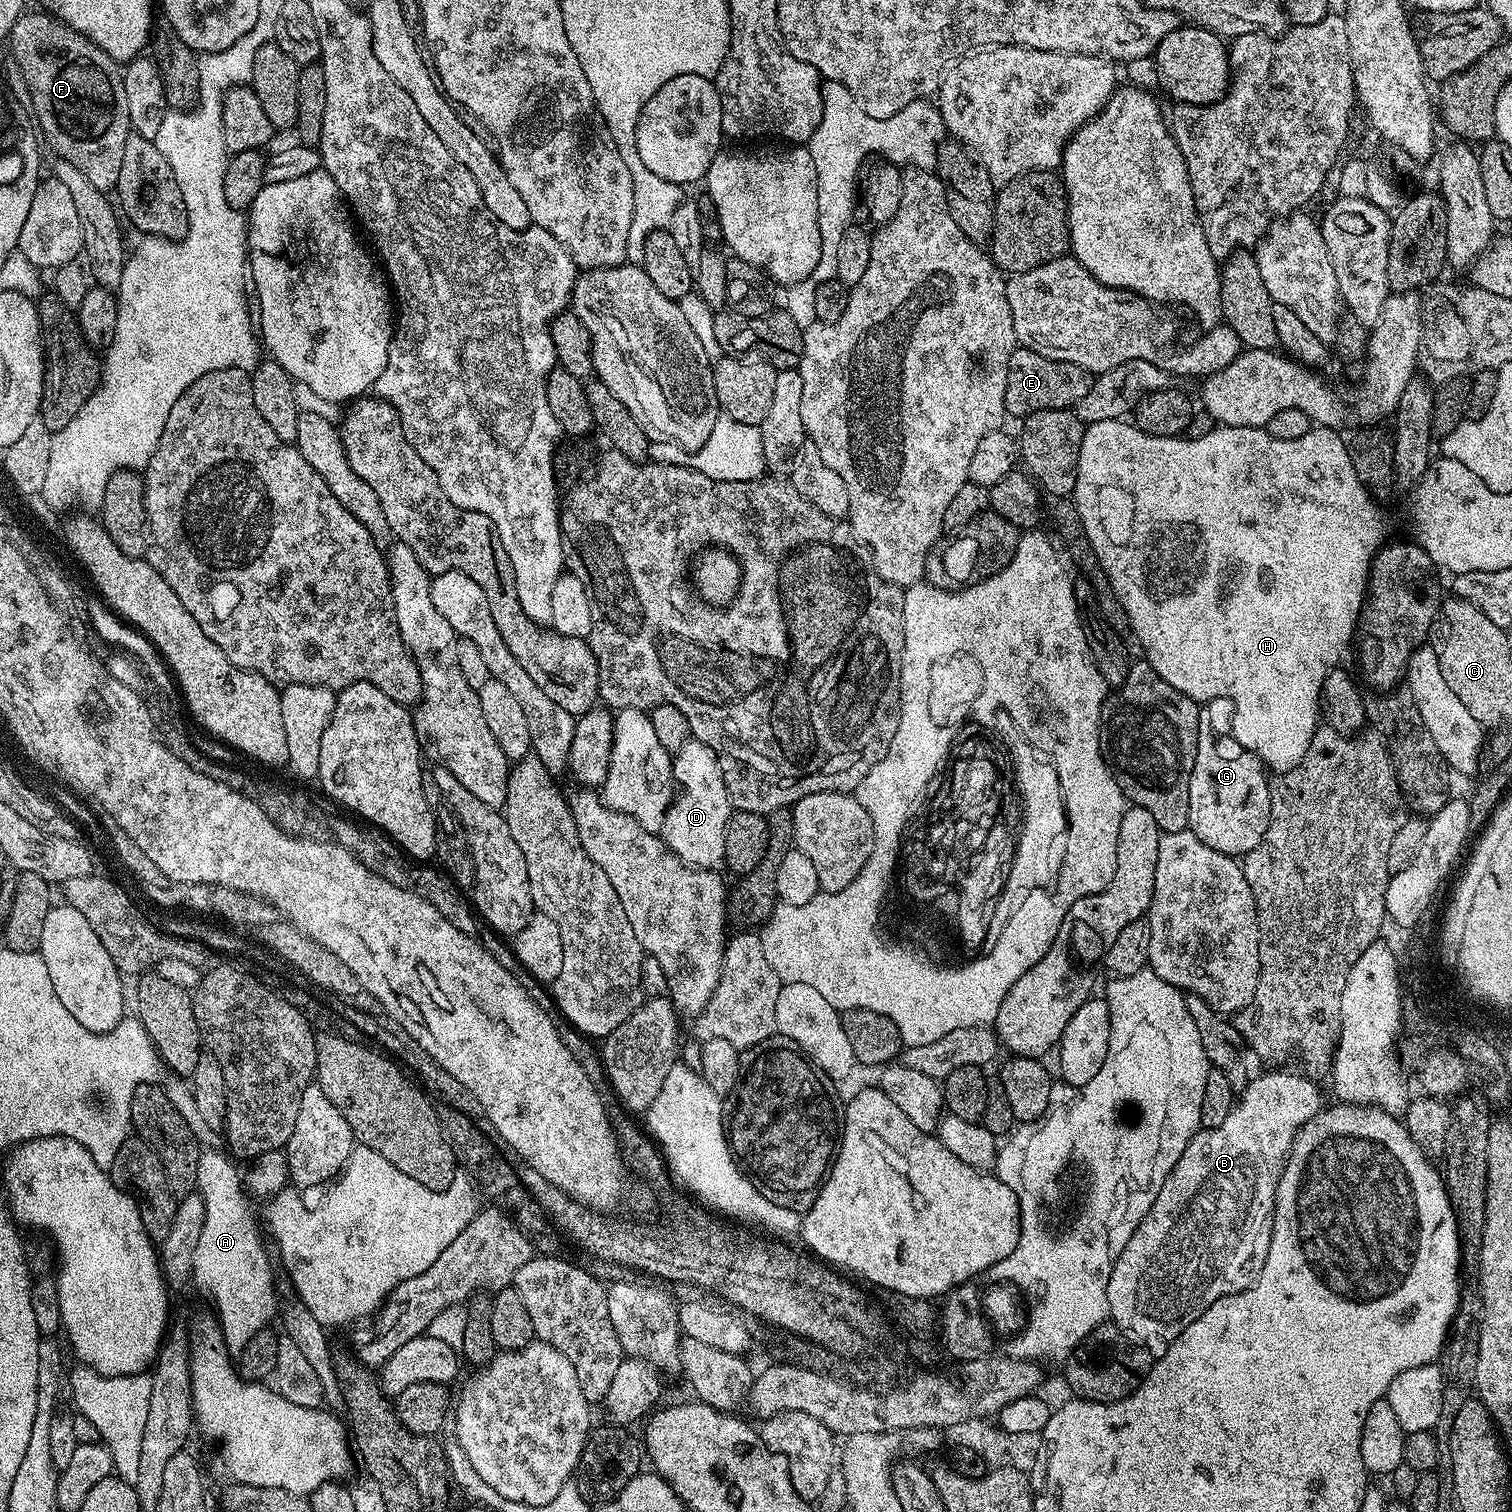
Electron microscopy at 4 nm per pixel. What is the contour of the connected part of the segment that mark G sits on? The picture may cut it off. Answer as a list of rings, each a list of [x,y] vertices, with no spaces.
[[[1208,722],[1201,723],[1198,754],[1190,774],[1190,818],[1188,828],[1210,850],[1242,858],[1266,834],[1270,822],[1270,780],[1255,752],[1248,752],[1230,734],[1215,732]]]

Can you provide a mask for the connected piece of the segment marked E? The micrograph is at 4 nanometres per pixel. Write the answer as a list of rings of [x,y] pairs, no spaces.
[[[1017,346],[1010,354],[1006,370],[1004,411],[1009,417],[1023,418],[1038,410],[1072,410],[1078,402],[1082,402],[1082,398],[1086,398],[1089,383],[1089,373],[1074,366],[1074,362],[1058,362],[1029,348]]]

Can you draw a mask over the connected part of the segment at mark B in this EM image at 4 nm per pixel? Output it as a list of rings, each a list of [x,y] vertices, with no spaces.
[[[1264,1072],[1261,1076],[1253,1075],[1249,1079],[1244,1091],[1239,1093],[1238,1099],[1233,1103],[1230,1115],[1219,1126],[1201,1128],[1194,1134],[1194,1138],[1190,1138],[1186,1150],[1182,1150],[1182,1158],[1178,1158],[1174,1170],[1170,1170],[1166,1182],[1162,1182],[1162,1190],[1158,1190],[1158,1198],[1154,1198],[1154,1206],[1150,1206],[1146,1218],[1142,1218],[1142,1222],[1134,1230],[1130,1242],[1126,1242],[1126,1250],[1122,1250],[1122,1254],[1118,1254],[1118,1262],[1114,1262],[1114,1270],[1110,1274],[1110,1282],[1108,1283],[1108,1315],[1111,1323],[1119,1326],[1131,1340],[1142,1345],[1152,1357],[1164,1356],[1166,1350],[1170,1350],[1174,1338],[1178,1338],[1178,1334],[1182,1334],[1182,1330],[1186,1330],[1186,1326],[1190,1326],[1190,1322],[1194,1322],[1194,1318],[1198,1318],[1210,1305],[1218,1302],[1218,1298],[1238,1294],[1256,1283],[1258,1274],[1266,1262],[1266,1254],[1270,1250],[1276,1191],[1284,1163],[1287,1162],[1292,1149],[1296,1131],[1321,1111],[1320,1088],[1314,1081],[1307,1080],[1306,1077],[1299,1076],[1296,1072]]]

